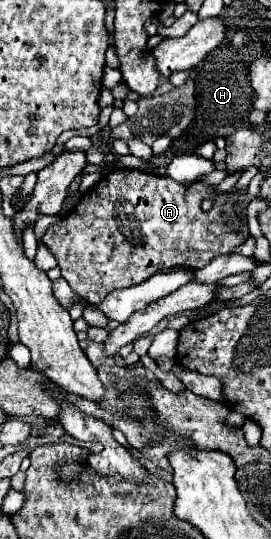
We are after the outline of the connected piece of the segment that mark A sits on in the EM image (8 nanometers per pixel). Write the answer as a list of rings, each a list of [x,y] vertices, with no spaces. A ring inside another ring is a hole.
[[[119,168],[103,176],[89,192],[83,194],[79,204],[65,214],[65,218],[57,220],[53,226],[47,228],[43,242],[53,252],[59,262],[61,276],[69,282],[69,286],[91,304],[99,304],[105,296],[113,290],[129,288],[141,284],[149,276],[157,272],[165,272],[179,266],[189,268],[203,268],[215,256],[231,254],[241,246],[251,234],[247,226],[247,216],[243,210],[247,188],[237,192],[235,200],[235,216],[225,222],[223,220],[223,204],[229,202],[229,192],[217,192],[215,184],[193,182],[193,184],[179,184],[169,176],[157,176],[145,170],[135,168]],[[203,198],[213,200],[211,212],[201,210]],[[235,224],[241,224],[241,230],[235,230]]]

